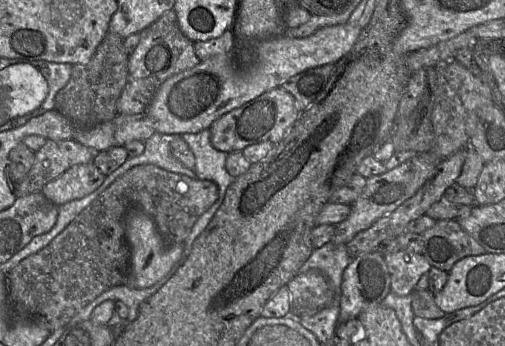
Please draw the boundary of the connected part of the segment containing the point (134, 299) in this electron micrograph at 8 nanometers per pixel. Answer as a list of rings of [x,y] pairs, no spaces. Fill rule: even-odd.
[[[179,261],[170,272],[153,286],[147,288],[134,288],[128,285],[118,285],[109,288],[104,294],[99,295],[99,301],[122,301],[129,308],[129,316],[125,322],[133,321],[138,314],[139,306],[147,298],[156,293],[179,269]]]

